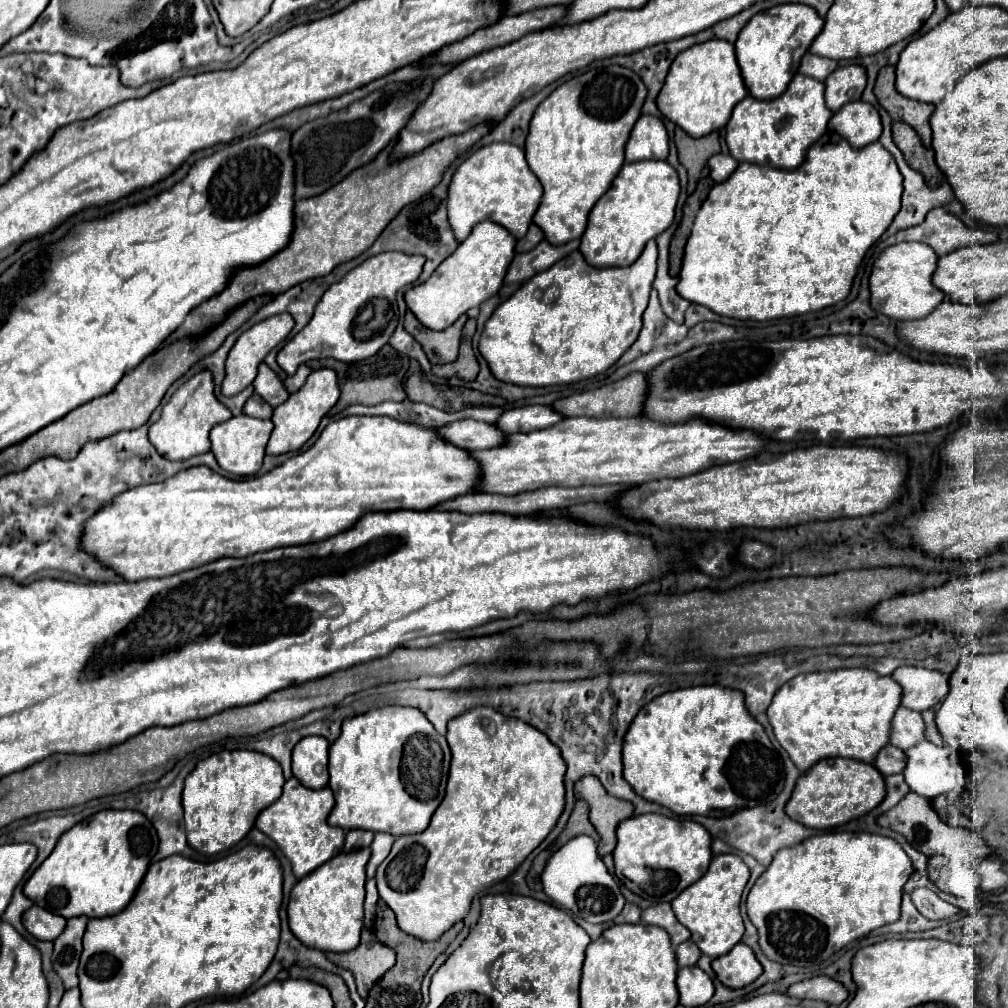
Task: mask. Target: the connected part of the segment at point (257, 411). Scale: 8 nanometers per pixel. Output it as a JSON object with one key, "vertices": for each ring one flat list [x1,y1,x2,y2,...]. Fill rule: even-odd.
{"vertices":[[252,396,252,398,248,398,248,402,244,404,244,410,242,410,244,414,248,414,248,416,252,416,252,418,264,418,264,420,268,420,270,416,272,416,272,406,270,404,266,404,260,396]]}

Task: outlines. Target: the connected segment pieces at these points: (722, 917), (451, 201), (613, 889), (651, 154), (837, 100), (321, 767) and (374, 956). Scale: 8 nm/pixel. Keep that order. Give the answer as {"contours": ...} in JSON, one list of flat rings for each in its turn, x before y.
{"contours":[[[720,854,712,858,710,868,698,882,688,886,682,894,678,894,672,900,672,908,678,920,686,924,686,928,692,932,692,940,706,956,718,958,730,952,730,948,740,942,744,934,744,922,740,916,740,896,748,878,750,870,740,856]],[[492,142,488,146,478,148,474,154,470,154,452,174,452,180,448,184,448,202,446,202,448,224,450,224,458,244,462,240,466,240,472,226,482,220,492,220,496,224,502,224,504,228,508,228,508,232,514,238,522,238,526,234,528,226,532,224,532,216,540,204,540,198,542,198,542,184,538,182,538,178,530,170,526,156,524,156,524,150,514,144,508,144,508,142]],[[576,836,568,844,564,844,548,860,542,872,542,884,544,884,544,892,552,900,562,904,576,918,592,924,610,922,624,908,624,896,620,894,620,888,612,878,612,874,608,872,606,864,598,856,598,846,590,836]],[[642,114,626,142,626,162,638,160,666,160,668,132,660,118]],[[848,64,836,68,832,76,824,82,824,100,832,112,838,112,844,104,860,100,866,86,866,70,860,64]],[[302,738,292,750,292,772,304,786,324,788,328,784,328,740]],[[366,928,362,930,358,948,342,954,328,952,326,958,332,964,342,966,354,974,356,988,362,1000,366,1000,372,984,376,984,376,980,380,980,380,976,384,976,384,972,388,972,396,964,396,952,380,944,376,936]]]}

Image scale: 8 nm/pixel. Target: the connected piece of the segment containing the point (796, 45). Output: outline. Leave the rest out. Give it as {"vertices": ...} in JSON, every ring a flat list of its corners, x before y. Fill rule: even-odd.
{"vertices":[[780,4,770,10,758,12,742,30,736,40,736,58,742,70,748,94,758,100,780,96,792,76,798,72,800,58,808,52,812,40,820,34,824,20,812,6,806,4]]}

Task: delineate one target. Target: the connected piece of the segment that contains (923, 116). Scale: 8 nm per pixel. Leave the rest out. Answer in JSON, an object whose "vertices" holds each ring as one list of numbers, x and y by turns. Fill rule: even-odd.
{"vertices":[[884,66,878,72,874,94,878,98,878,104,890,114,894,122,906,122,910,124,918,136,922,138,922,144,930,148,932,142,932,130,930,130,930,116,934,112,934,104,928,102,916,102,908,100,894,88,894,66]]}

